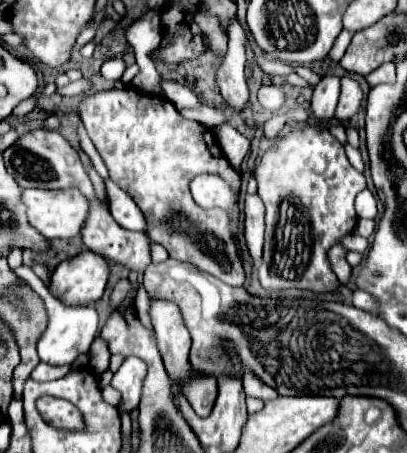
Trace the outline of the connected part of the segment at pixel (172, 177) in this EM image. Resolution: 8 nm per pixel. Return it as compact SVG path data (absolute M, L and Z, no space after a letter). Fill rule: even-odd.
M127 86L123 90L101 90L101 92L83 96L79 110L81 110L81 120L85 124L85 130L93 140L93 144L97 146L97 152L101 154L109 170L109 178L121 190L125 190L135 200L135 204L143 210L147 218L147 236L153 242L161 244L169 252L169 258L175 258L179 262L189 262L199 270L219 278L221 282L241 288L245 282L245 270L241 266L241 260L237 258L235 244L231 240L227 212L221 208L205 210L197 206L189 192L189 182L203 172L221 174L235 190L239 190L239 178L231 168L231 164L227 162L227 158L221 154L221 148L213 132L199 122L185 120L167 98L143 96L133 86ZM181 222L187 222L187 228L177 230L177 224Z

